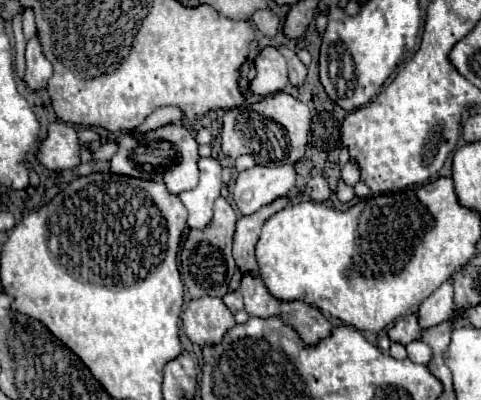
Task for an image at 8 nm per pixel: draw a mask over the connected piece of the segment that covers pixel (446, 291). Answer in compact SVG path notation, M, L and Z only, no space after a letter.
M452 280L444 282L434 294L430 294L418 308L418 322L420 328L432 328L440 322L446 322L454 316L454 292L452 292Z

